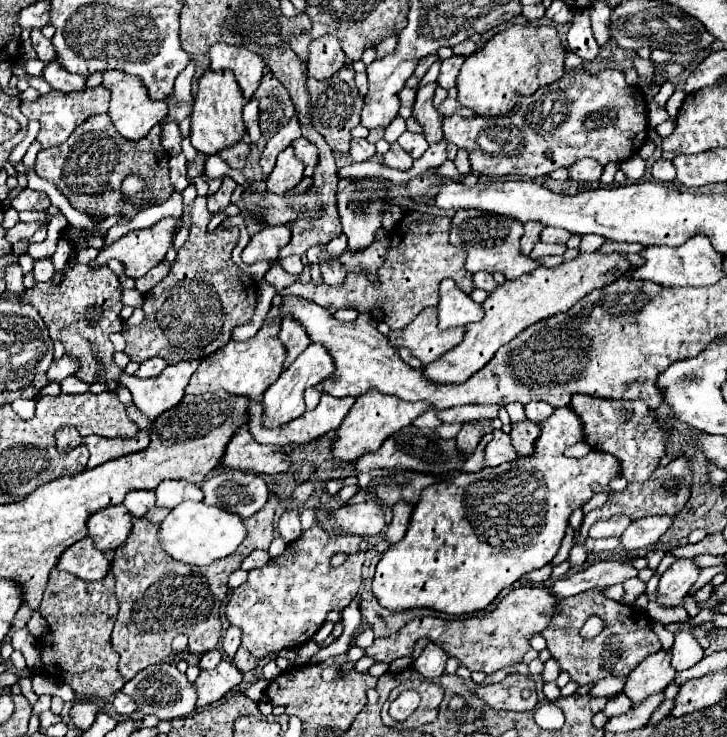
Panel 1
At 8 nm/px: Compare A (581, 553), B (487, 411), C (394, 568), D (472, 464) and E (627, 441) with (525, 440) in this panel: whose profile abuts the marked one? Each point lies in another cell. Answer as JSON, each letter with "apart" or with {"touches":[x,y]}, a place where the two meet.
{"A":"apart","B":"apart","C":{"touches":[536,442]},"D":"apart","E":"apart"}

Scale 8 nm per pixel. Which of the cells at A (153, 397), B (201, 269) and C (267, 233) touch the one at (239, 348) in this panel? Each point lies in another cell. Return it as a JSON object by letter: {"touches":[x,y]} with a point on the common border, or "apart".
{"A":{"touches":[190,376]},"B":{"touches":[216,351]},"C":"apart"}

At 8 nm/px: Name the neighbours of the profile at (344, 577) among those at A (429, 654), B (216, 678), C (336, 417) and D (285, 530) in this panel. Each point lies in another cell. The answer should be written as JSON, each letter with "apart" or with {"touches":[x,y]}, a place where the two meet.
{"A":"apart","B":{"touches":[236,666]},"C":"apart","D":{"touches":[295,539]}}

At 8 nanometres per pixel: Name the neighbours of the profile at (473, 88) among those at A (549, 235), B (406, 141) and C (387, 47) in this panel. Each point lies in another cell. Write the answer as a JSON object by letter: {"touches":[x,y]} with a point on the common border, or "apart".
{"A":"apart","B":"apart","C":"apart"}

